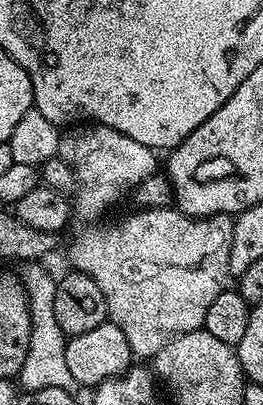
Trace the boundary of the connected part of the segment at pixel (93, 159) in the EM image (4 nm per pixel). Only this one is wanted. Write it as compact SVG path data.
M96 122L74 127L66 131L58 142L60 159L66 160L77 175L78 189L71 204L71 216L74 221L89 224L81 228L73 236L69 244L69 260L76 271L87 274L103 290L103 298L107 302L108 319L123 334L127 334L127 342L131 346L134 357L152 358L169 340L187 331L204 329L207 310L211 302L226 291L230 283L229 255L231 254L231 234L234 217L229 214L219 216L188 216L186 212L172 208L146 208L137 210L134 216L113 224L110 228L100 228L93 224L120 196L134 191L152 172L158 171L159 164L154 149L143 146L143 142L135 142L135 138L127 138L127 134L119 134L119 130L111 130L111 126L103 126Z

